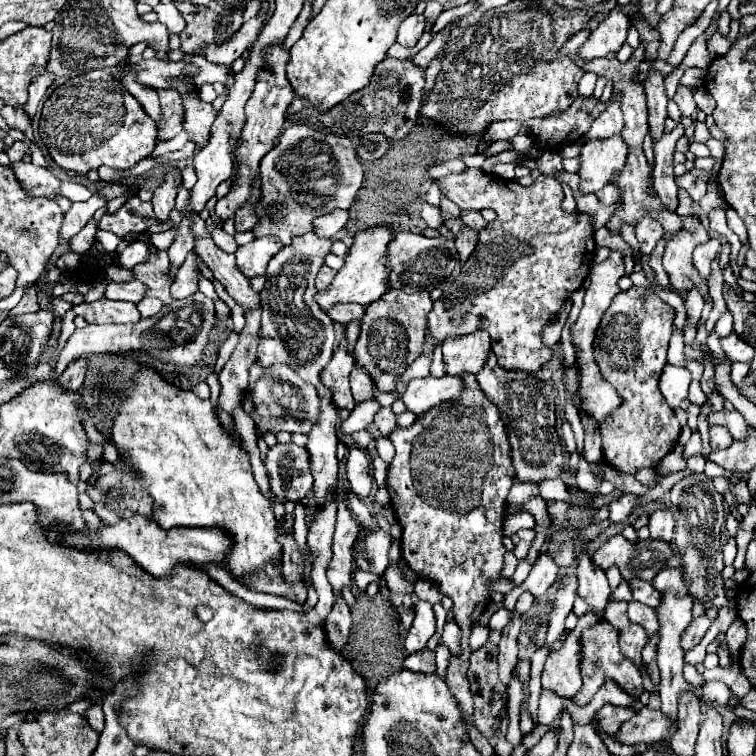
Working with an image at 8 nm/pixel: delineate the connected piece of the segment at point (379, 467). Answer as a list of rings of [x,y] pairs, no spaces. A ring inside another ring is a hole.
[[[372,458],[372,470],[374,470],[374,482],[378,486],[384,486],[386,472],[388,472],[388,464],[382,458]]]

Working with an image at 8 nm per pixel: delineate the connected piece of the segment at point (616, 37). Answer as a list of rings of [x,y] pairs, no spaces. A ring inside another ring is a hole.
[[[614,8],[590,34],[588,42],[580,48],[578,54],[584,60],[592,60],[598,56],[606,56],[608,52],[618,52],[626,40],[628,28],[630,28],[630,18],[620,8]]]

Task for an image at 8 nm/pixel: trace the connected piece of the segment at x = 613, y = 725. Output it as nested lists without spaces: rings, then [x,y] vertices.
[[[606,704],[598,712],[598,720],[600,720],[602,728],[608,734],[616,734],[620,730],[620,726],[624,724],[624,720],[630,720],[632,716],[636,716],[636,710],[634,708],[616,708],[612,704]]]

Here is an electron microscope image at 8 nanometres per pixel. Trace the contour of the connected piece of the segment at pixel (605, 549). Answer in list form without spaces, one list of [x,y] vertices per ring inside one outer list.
[[[616,534],[604,546],[600,546],[592,558],[602,570],[616,564],[624,580],[654,580],[664,564],[670,558],[680,558],[680,554],[676,548],[672,548],[672,544],[664,544],[664,540],[646,538],[630,542],[622,534]]]

